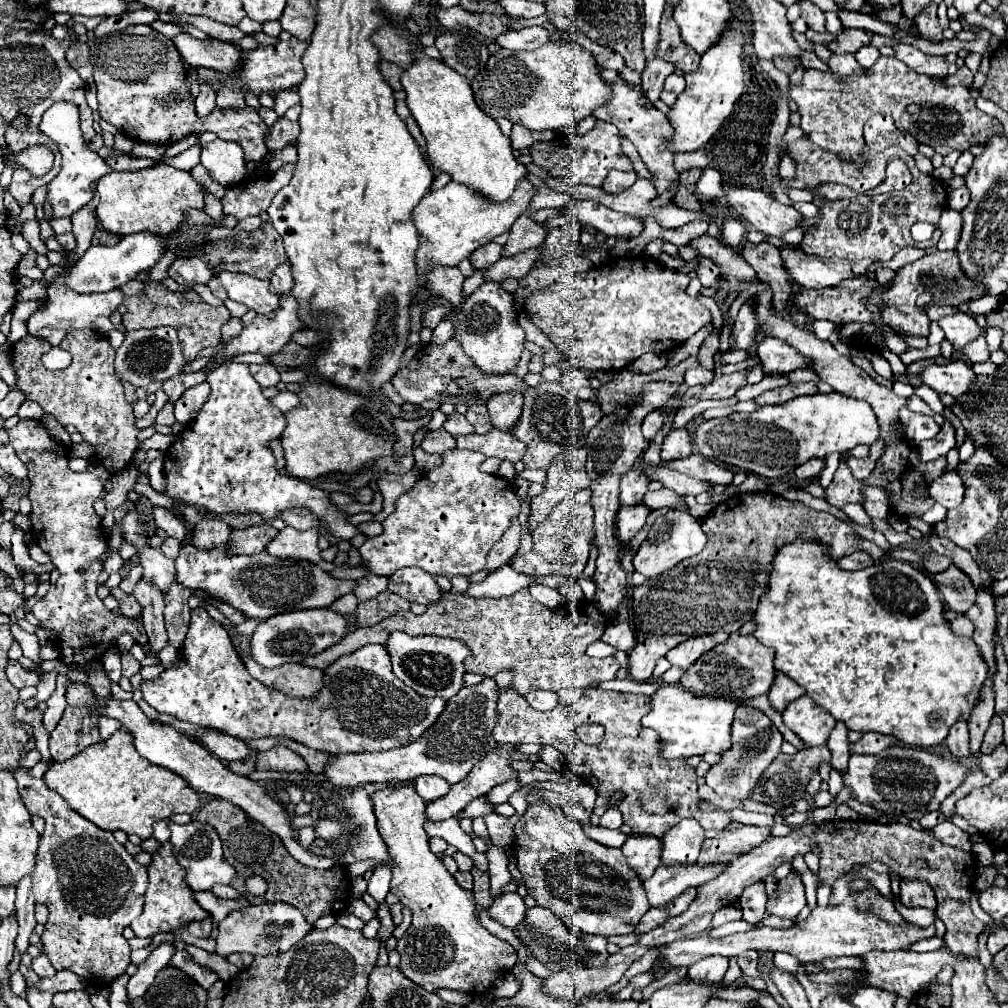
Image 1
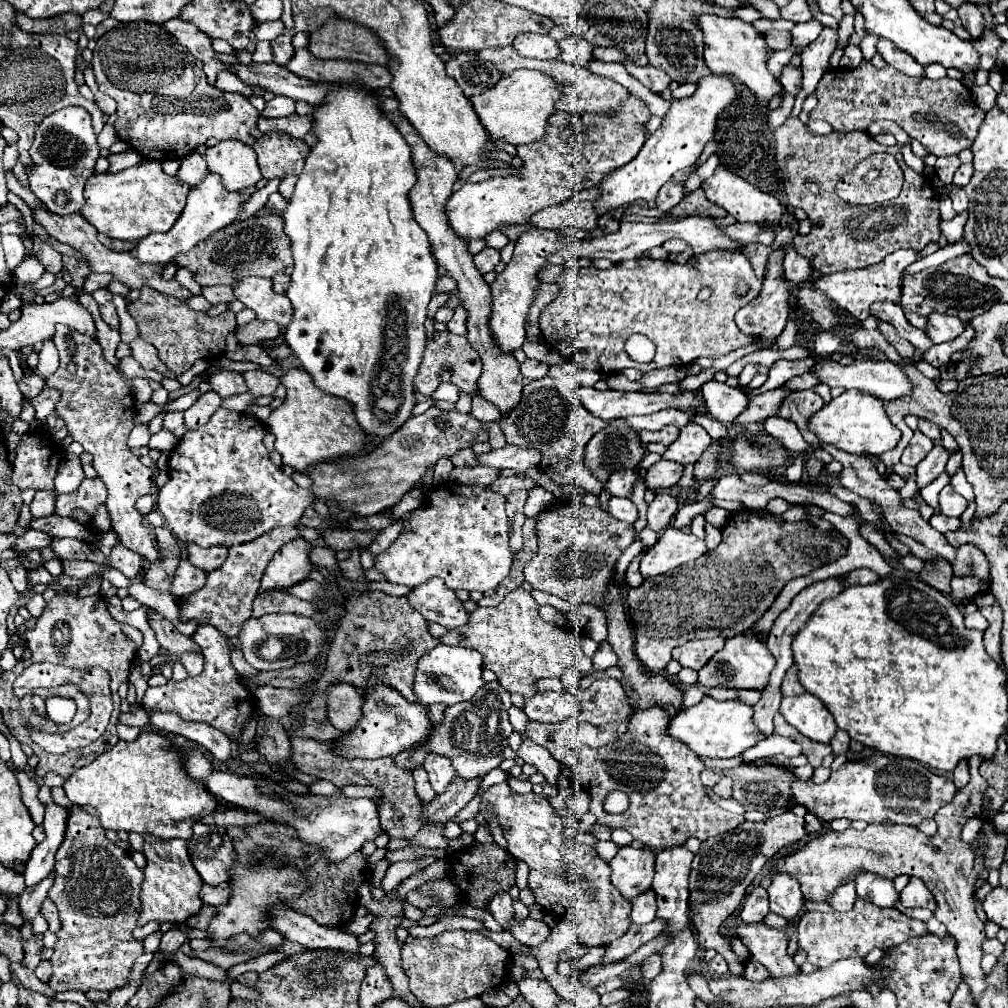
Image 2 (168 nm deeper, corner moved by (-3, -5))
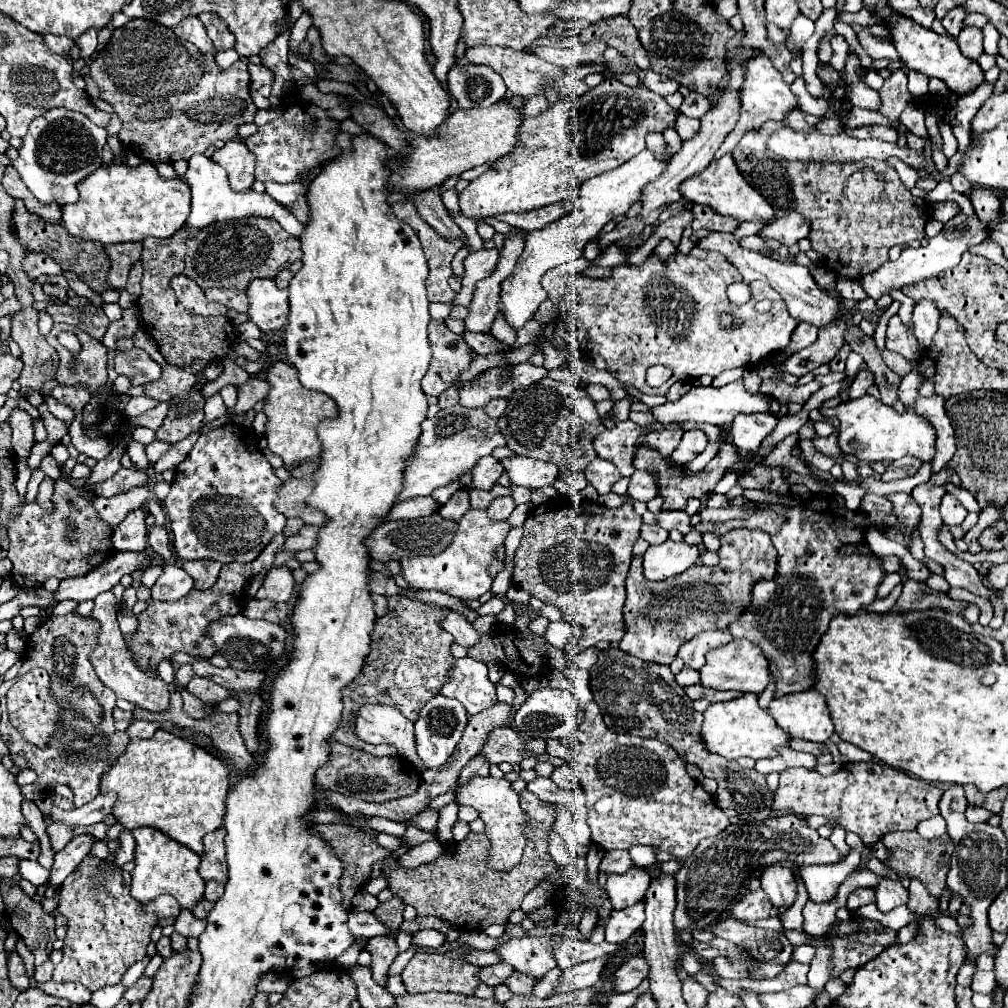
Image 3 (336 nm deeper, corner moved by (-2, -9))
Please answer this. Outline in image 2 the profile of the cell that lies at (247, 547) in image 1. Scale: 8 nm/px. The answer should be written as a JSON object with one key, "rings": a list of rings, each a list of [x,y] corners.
{"rings":[[[287,525],[287,527],[271,529],[271,533],[263,533],[263,537],[257,537],[247,545],[233,545],[229,549],[229,557],[225,559],[225,563],[207,575],[207,585],[179,601],[181,621],[197,619],[199,623],[211,623],[227,637],[237,637],[239,625],[243,625],[243,621],[251,617],[251,605],[253,605],[253,599],[257,597],[259,581],[267,563],[271,561],[273,553],[281,549],[281,545],[285,545],[295,537],[299,537],[297,527]]]}

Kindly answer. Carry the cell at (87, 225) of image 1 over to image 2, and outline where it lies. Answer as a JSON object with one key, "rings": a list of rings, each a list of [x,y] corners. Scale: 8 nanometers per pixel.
{"rings":[[[133,149],[125,151],[125,153],[117,153],[117,155],[111,155],[109,157],[109,173],[111,171],[121,171],[121,169],[127,169],[127,167],[133,167],[141,161],[141,155],[135,153]]]}

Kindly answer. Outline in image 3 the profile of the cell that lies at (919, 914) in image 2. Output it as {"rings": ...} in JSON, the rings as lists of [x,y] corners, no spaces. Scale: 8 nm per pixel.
{"rings":[[[884,877],[882,883],[874,891],[876,891],[876,905],[878,905],[880,913],[888,913],[888,911],[904,905],[908,899],[908,891],[900,883],[896,883],[888,877]]]}

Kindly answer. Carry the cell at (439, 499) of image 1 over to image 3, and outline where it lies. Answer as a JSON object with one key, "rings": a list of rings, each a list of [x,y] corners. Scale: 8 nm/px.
{"rings":[[[470,509],[460,519],[460,527],[454,533],[454,541],[446,551],[432,557],[418,555],[412,559],[402,559],[400,561],[402,575],[416,589],[436,589],[436,591],[456,595],[464,601],[480,599],[492,587],[492,577],[488,573],[488,567],[492,561],[496,561],[494,549],[504,543],[504,537],[508,535],[508,531],[510,531],[510,525],[506,521],[492,521],[486,515],[486,511]]]}

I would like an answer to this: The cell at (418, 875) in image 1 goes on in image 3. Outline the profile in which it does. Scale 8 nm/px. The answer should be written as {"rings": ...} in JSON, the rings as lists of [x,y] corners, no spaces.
{"rings":[[[456,949],[448,953],[422,953],[414,955],[410,963],[406,965],[402,973],[402,981],[406,985],[408,993],[428,993],[428,991],[452,991],[452,993],[464,993],[464,995],[474,995],[474,989],[480,985],[478,979],[478,969],[476,965],[468,965],[460,961],[460,955],[466,953],[468,949]]]}

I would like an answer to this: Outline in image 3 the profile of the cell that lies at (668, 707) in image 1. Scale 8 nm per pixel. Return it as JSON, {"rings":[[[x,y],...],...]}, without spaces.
{"rings":[[[746,693],[732,701],[712,703],[704,711],[702,737],[708,751],[718,753],[726,759],[740,759],[740,757],[766,759],[766,757],[774,757],[778,747],[788,747],[790,735],[778,727],[778,723],[770,717],[766,709],[764,711],[760,709],[756,697],[758,697],[756,693]]]}

